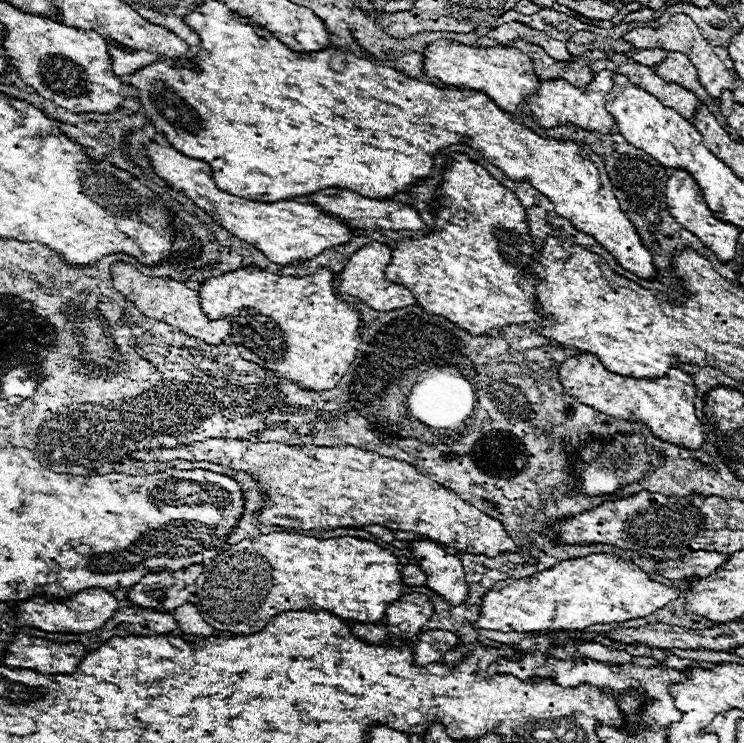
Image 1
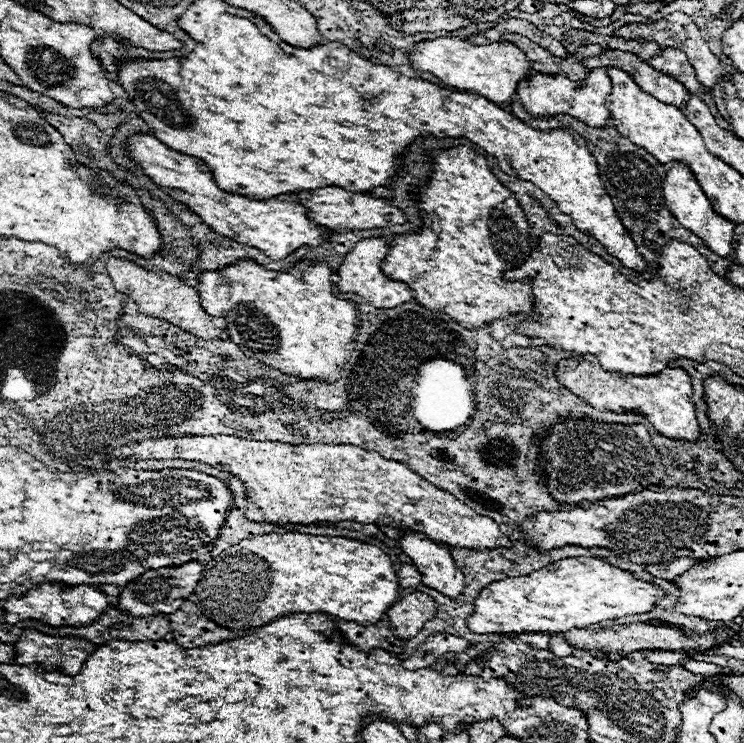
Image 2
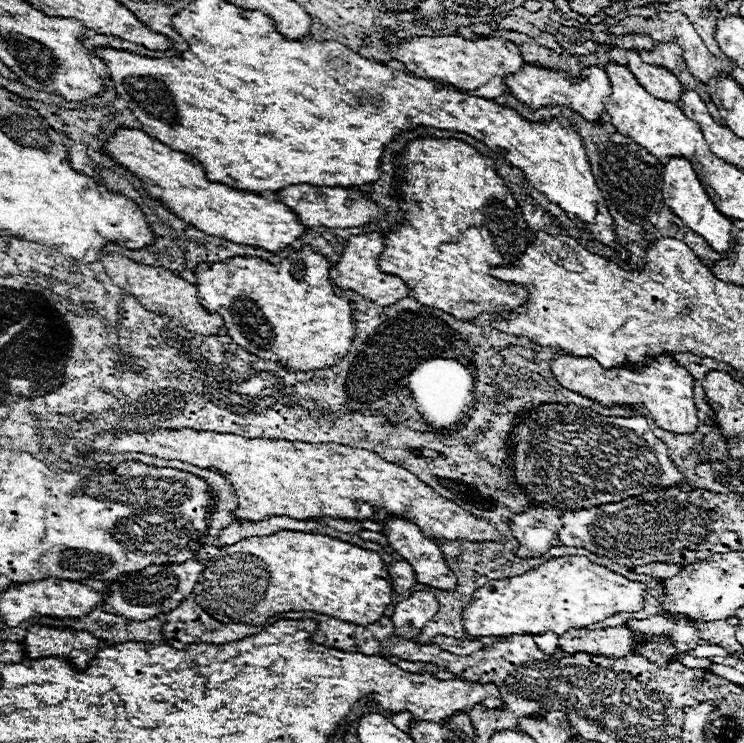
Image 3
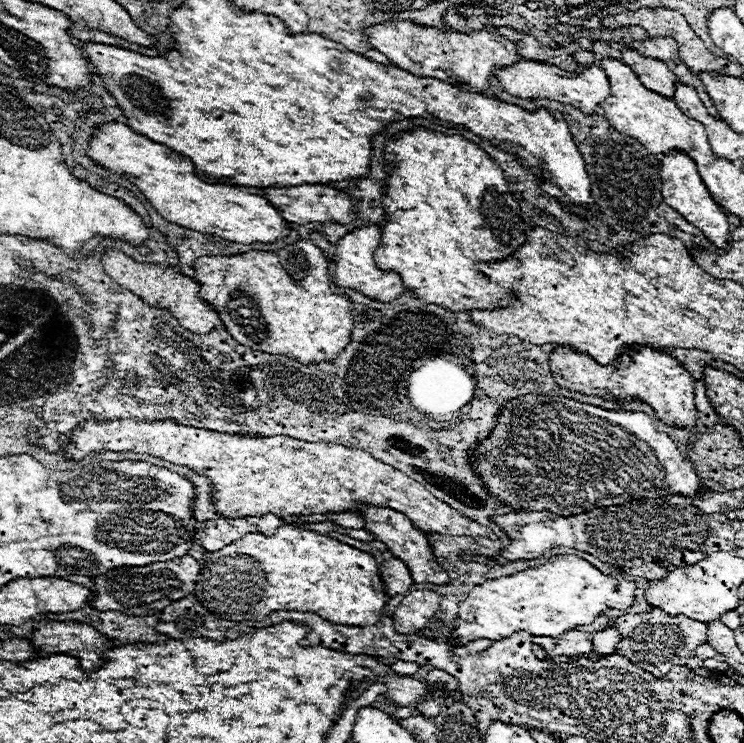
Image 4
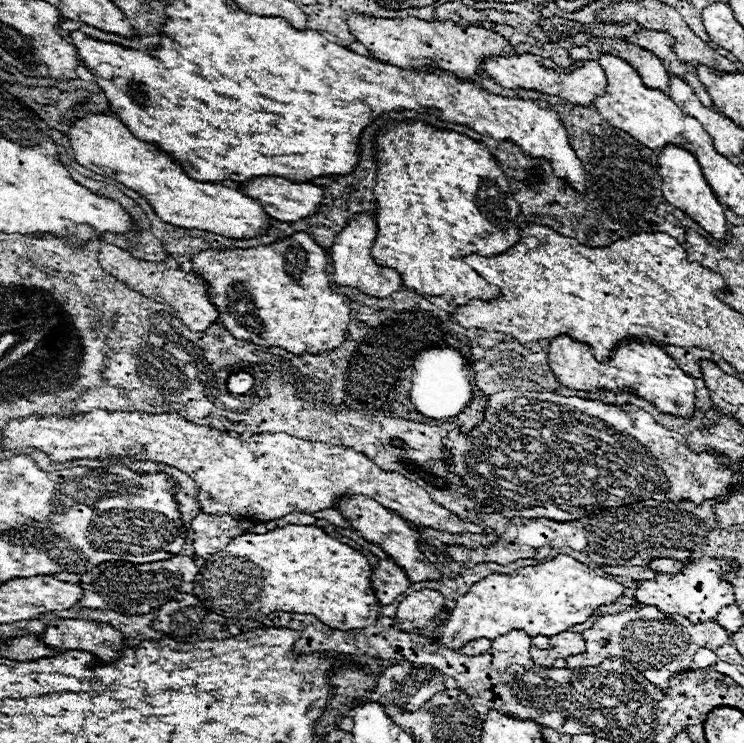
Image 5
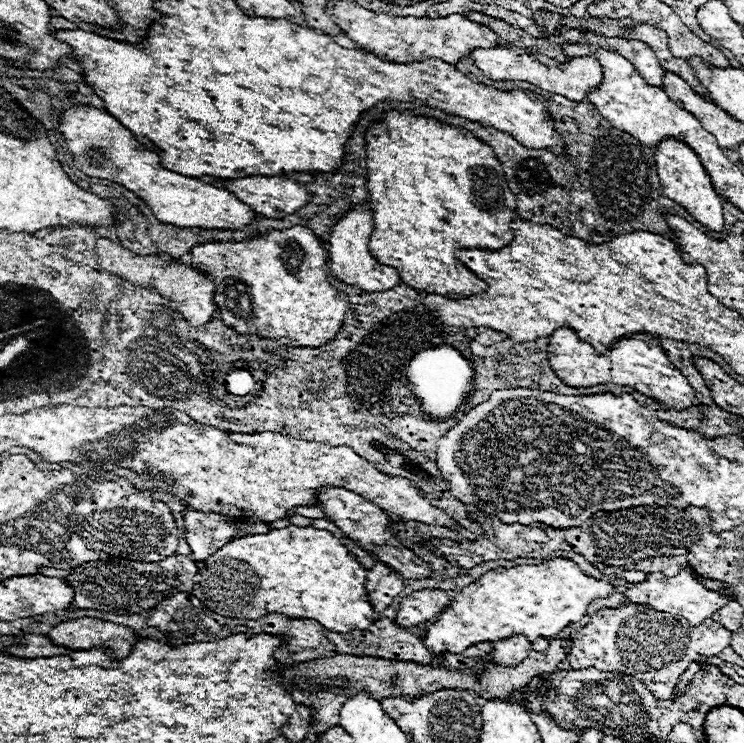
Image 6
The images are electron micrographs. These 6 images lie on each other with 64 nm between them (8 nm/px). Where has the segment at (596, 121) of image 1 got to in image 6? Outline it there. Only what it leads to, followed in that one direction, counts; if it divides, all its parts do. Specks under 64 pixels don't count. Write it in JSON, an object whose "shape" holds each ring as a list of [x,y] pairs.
{"shape":[[[498,46],[490,50],[478,50],[472,54],[474,64],[490,78],[496,82],[504,80],[522,80],[530,82],[546,92],[566,96],[572,102],[584,102],[590,90],[596,90],[602,84],[602,66],[594,56],[582,56],[582,58],[570,58],[566,64],[558,64],[556,60],[538,54],[534,50],[526,48],[516,48],[516,46]]]}

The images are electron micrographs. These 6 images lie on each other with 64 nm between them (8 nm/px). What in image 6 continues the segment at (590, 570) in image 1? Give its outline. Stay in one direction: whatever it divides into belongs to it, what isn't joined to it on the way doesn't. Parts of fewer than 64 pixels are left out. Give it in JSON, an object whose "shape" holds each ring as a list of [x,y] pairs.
{"shape":[[[552,558],[538,566],[496,568],[480,580],[466,586],[440,618],[428,628],[424,640],[432,652],[460,654],[470,644],[494,642],[512,634],[524,634],[530,642],[536,638],[552,638],[568,624],[586,616],[594,598],[608,598],[614,592],[612,582],[584,574],[574,560]]]}

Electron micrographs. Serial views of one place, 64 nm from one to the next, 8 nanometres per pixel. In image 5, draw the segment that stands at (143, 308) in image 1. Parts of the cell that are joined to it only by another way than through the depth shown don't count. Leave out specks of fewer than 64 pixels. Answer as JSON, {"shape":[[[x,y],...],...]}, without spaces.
{"shape":[[[102,244],[100,246],[100,254],[98,254],[100,266],[114,276],[116,280],[120,280],[122,284],[126,284],[130,290],[140,292],[142,296],[154,300],[154,302],[164,302],[170,304],[176,310],[176,316],[194,332],[204,332],[208,330],[212,324],[218,324],[218,310],[214,308],[214,304],[210,304],[208,296],[206,296],[206,282],[198,280],[194,274],[186,274],[180,268],[172,268],[172,264],[166,262],[146,262],[146,260],[138,260],[134,256],[130,256],[126,250],[114,246],[114,244]]]}

